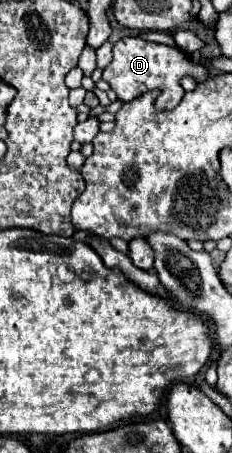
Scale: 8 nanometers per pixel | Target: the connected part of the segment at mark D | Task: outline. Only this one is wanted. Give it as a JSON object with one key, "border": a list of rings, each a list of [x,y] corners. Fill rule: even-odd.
{"border":[[[123,37],[121,41],[117,41],[113,47],[113,61],[103,69],[103,79],[111,85],[111,89],[117,93],[121,101],[133,101],[147,91],[159,89],[161,93],[155,100],[157,103],[154,103],[157,110],[171,110],[181,102],[185,91],[180,81],[187,75],[201,83],[209,77],[209,69],[201,63],[193,63],[193,59],[187,53],[173,45],[149,43],[139,37]]]}

